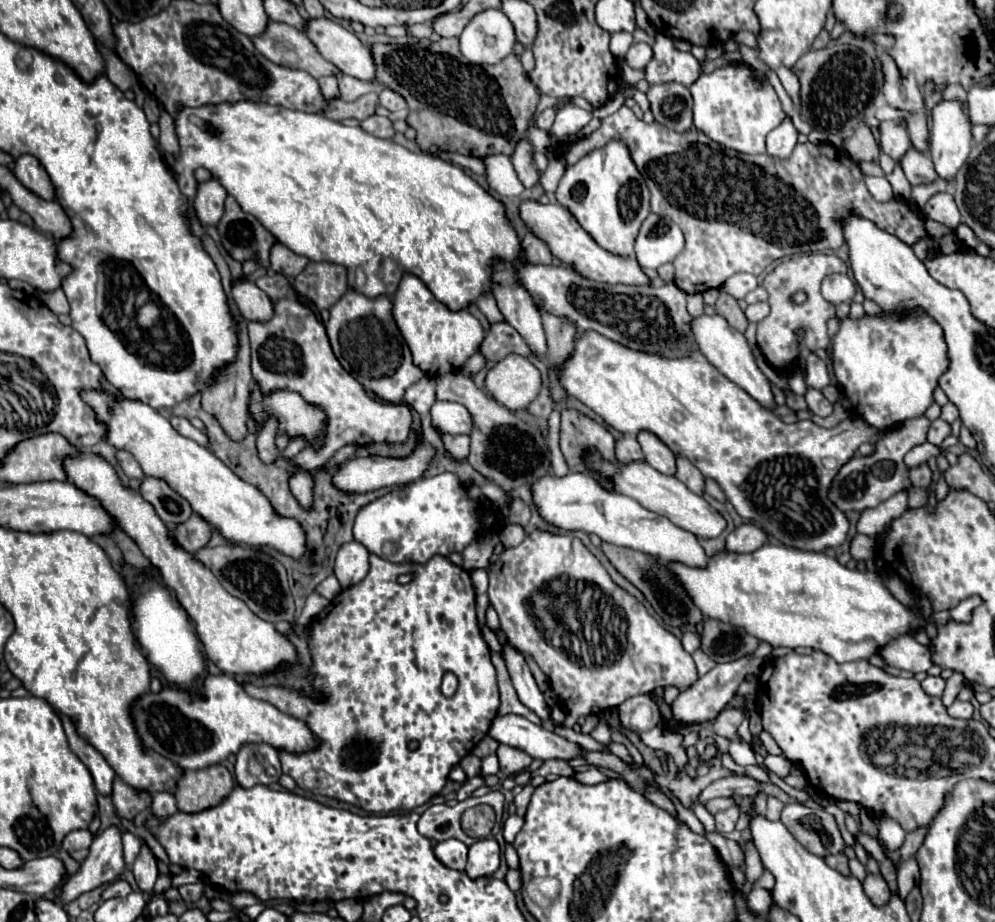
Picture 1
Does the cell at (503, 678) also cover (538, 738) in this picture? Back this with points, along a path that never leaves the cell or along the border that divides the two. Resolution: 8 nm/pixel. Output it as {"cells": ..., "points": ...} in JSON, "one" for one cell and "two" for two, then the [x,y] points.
{"cells":"two","points":[[497,715],[508,716],[508,714],[517,714],[518,716],[523,716],[524,718],[527,718],[530,722],[533,722],[534,724],[542,725]]}

